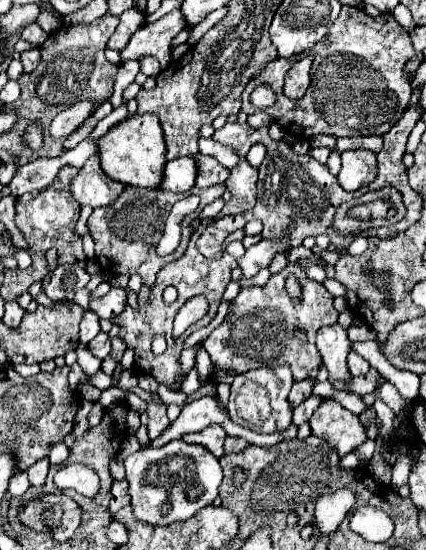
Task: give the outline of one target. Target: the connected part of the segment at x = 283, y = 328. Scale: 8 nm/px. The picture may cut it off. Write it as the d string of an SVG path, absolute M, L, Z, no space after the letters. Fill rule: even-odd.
M289 263L283 271L271 275L263 287L241 289L231 301L231 309L223 323L203 341L203 347L211 355L219 369L233 369L235 373L245 373L259 367L279 367L287 365L293 371L295 381L307 379L309 373L319 365L319 351L315 347L315 335L325 325L337 323L337 309L333 307L331 293L323 283L311 281L299 263ZM287 275L295 275L303 287L303 299L293 303L285 293ZM293 327L303 327L309 339L303 343L293 337Z

